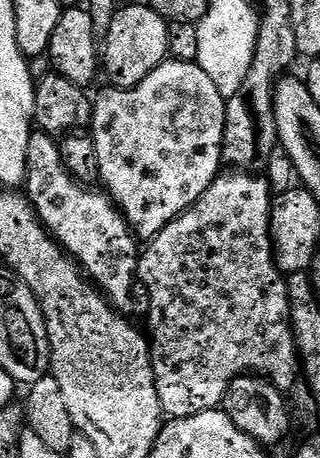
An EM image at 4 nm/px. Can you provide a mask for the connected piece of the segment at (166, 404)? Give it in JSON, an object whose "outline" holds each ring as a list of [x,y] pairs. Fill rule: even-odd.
{"outline":[[[234,169],[220,174],[190,209],[142,248],[137,279],[151,298],[151,364],[159,404],[164,416],[171,419],[216,410],[233,380],[247,372],[274,383],[284,393],[300,378],[287,281],[275,264],[271,244],[273,190],[263,177]]]}

